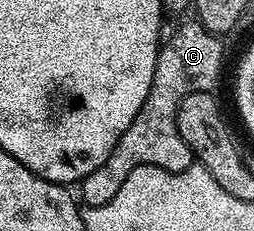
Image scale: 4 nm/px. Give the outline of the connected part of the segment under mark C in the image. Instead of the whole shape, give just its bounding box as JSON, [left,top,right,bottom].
[78,22,224,207]

